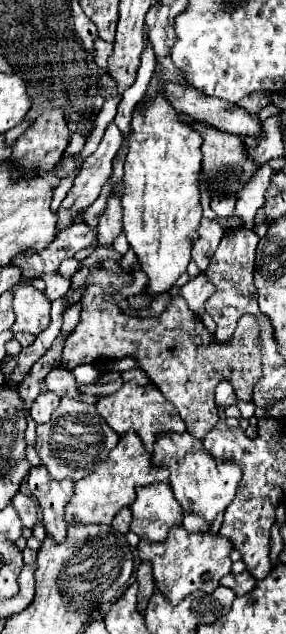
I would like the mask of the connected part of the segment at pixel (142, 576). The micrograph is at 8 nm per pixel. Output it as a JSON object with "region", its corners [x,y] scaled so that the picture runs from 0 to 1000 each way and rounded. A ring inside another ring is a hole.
{"region":[[[503,885],[503,888],[483,894],[483,901],[476,901],[476,916],[483,916],[483,923],[490,923],[490,929],[483,929],[483,961],[490,961],[490,967],[503,967],[503,964],[510,964],[510,954],[517,954],[517,945],[524,945],[524,938],[538,935],[538,926],[545,926],[538,910],[531,910],[531,894],[524,894],[517,885]]]}

